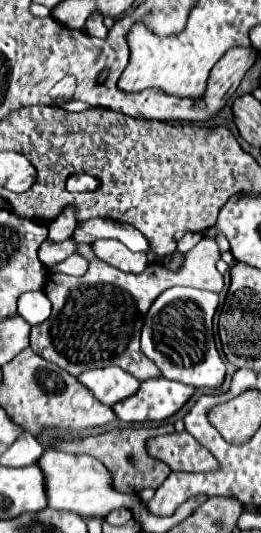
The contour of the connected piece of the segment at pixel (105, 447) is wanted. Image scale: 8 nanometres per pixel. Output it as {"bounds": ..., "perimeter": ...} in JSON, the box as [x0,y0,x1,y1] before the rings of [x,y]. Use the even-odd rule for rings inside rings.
{"bounds":[52,424,174,494],"perimeter":[[[164,424],[158,428],[116,428],[98,436],[86,436],[86,438],[78,438],[78,440],[52,440],[52,446],[62,450],[62,452],[72,452],[72,454],[90,454],[94,458],[98,458],[112,474],[112,482],[114,488],[118,492],[132,492],[138,494],[144,488],[152,488],[156,490],[156,484],[162,484],[162,478],[166,478],[170,474],[170,468],[160,462],[154,460],[152,456],[148,456],[146,452],[146,440],[158,434],[168,434],[174,432],[172,424]],[[128,454],[134,456],[134,462],[128,460]]]}

